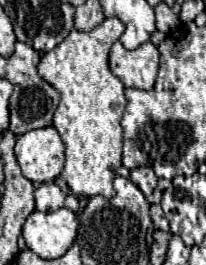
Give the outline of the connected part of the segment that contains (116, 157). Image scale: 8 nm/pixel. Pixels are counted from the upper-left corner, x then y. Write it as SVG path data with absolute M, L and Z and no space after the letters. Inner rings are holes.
M106 18L90 32L72 30L38 64L38 74L60 92L60 104L54 112L54 128L66 146L66 162L60 176L76 196L114 196L112 180L116 168L122 166L120 118L126 108L126 96L124 84L108 68L108 52L122 32L124 24L118 18Z

